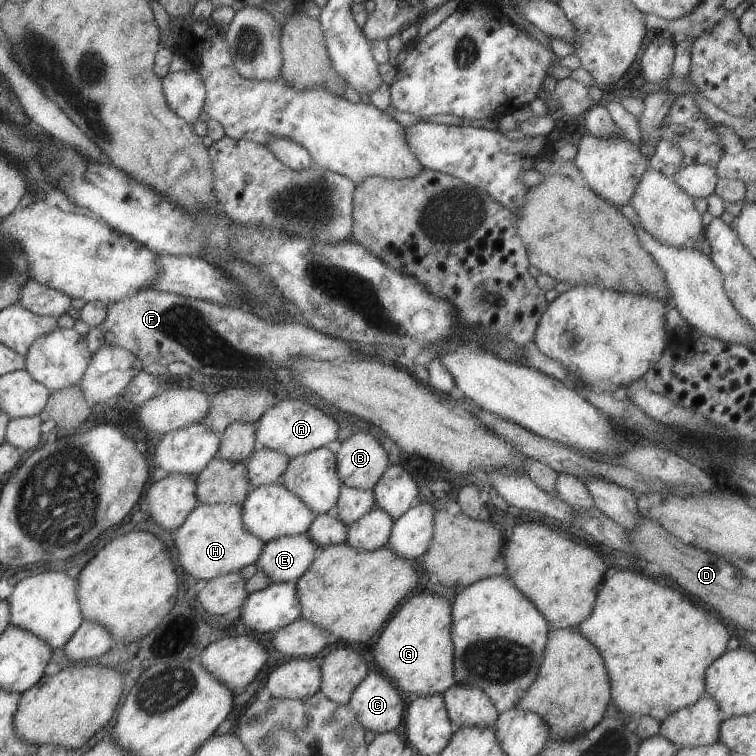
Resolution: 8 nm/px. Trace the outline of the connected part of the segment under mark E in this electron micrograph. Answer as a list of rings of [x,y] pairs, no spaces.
[[[306,533],[282,536],[265,544],[254,565],[272,583],[296,583],[312,566],[319,549]]]

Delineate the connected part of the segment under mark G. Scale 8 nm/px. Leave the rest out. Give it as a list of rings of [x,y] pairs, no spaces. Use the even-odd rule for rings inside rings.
[[[414,593],[382,630],[374,658],[380,670],[408,694],[443,694],[455,680],[455,649],[452,643],[452,604],[439,594]]]

